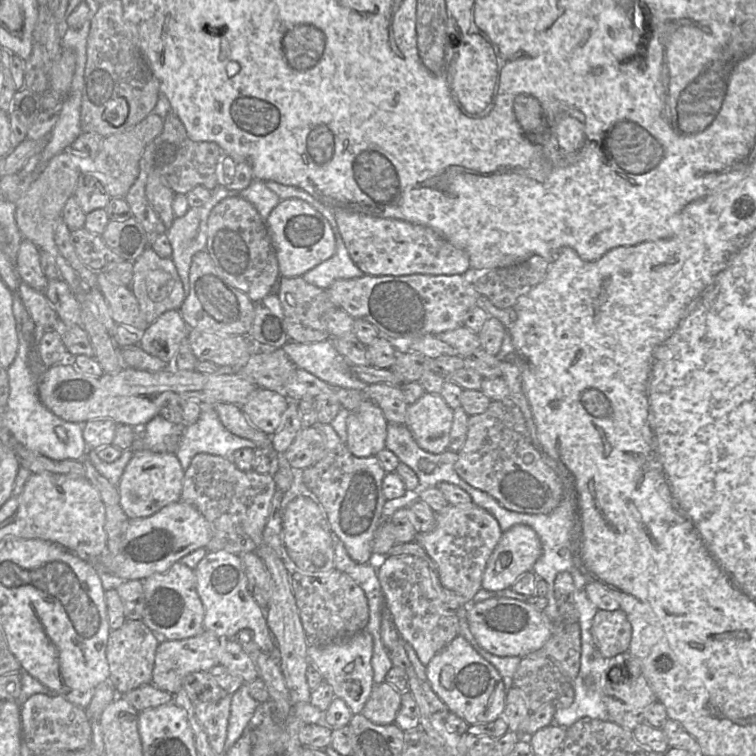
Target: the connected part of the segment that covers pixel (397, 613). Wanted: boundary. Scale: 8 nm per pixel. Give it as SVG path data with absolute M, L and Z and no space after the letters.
M382 555L381 563L376 569L385 606L396 629L404 643L413 647L420 662L427 665L460 634L459 619L456 612L445 602L444 587L440 583L434 564L430 559L411 555Z

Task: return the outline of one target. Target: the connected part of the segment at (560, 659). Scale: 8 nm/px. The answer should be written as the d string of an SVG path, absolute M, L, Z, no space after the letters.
M568 572L559 573L553 582L553 595L558 604L558 617L552 621L552 634L546 644L524 658L518 665L512 679L512 688L525 700L531 713L520 724L516 733L532 735L541 728L553 724L555 711L553 702L568 689L574 689L574 683L580 672L582 652L579 612L573 602L576 590L573 577Z

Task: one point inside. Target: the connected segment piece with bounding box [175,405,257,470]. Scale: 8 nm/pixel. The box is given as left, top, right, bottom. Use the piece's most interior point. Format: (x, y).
(208, 436)

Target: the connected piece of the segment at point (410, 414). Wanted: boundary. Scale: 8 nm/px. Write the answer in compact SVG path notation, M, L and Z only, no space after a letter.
M424 393L415 403L408 405L405 425L421 449L432 454L439 454L449 449L453 418L454 410L445 402L440 393Z

